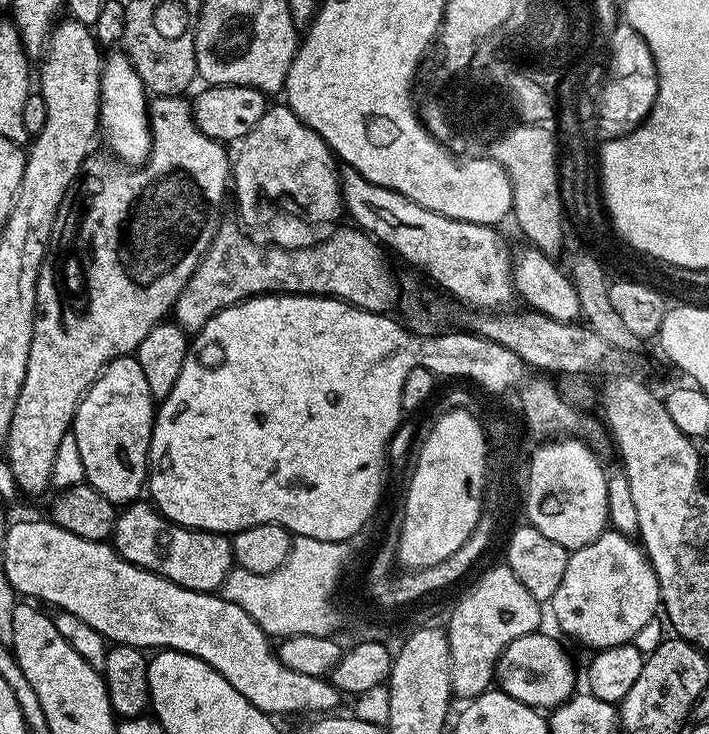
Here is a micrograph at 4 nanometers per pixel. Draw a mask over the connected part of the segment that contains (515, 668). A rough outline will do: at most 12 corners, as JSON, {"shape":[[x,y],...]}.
{"shape":[[544,630],[510,642],[499,691],[537,710],[578,688],[567,650]]}

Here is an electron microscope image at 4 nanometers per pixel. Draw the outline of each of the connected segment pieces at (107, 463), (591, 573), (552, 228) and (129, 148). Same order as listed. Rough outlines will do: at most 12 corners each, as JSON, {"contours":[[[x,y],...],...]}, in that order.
{"contours":[[[135,355],[110,361],[70,435],[111,504],[143,493],[157,405]],[[633,537],[575,549],[550,601],[592,650],[633,643],[661,611]],[[520,129],[493,159],[512,187],[511,219],[553,258],[564,244],[562,161]],[[120,50],[100,70],[102,140],[139,166],[152,149],[142,78]]]}

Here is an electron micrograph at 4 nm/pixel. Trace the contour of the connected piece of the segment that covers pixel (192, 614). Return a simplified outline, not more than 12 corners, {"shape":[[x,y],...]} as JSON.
{"shape":[[48,518],[9,523],[21,597],[112,644],[190,654],[269,714],[342,693],[220,594]]}

